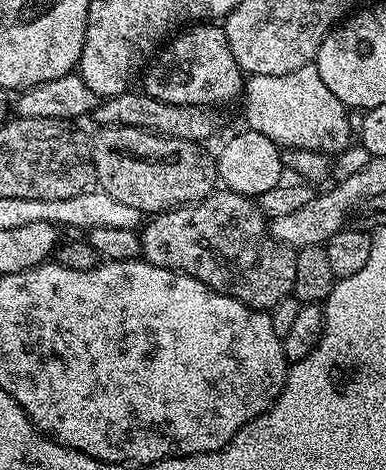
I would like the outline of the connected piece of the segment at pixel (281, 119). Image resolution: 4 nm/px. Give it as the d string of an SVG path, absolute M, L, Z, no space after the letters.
M311 64L300 68L296 72L288 72L284 76L260 76L259 74L251 74L244 82L244 99L246 98L246 126L275 142L279 148L289 148L291 150L315 150L327 156L335 156L350 142L350 134L352 138L352 126L350 130L350 118L348 115L348 107L340 101L336 96L332 96L332 92L328 92L328 84L324 84L324 80L320 80L320 72L317 65Z

